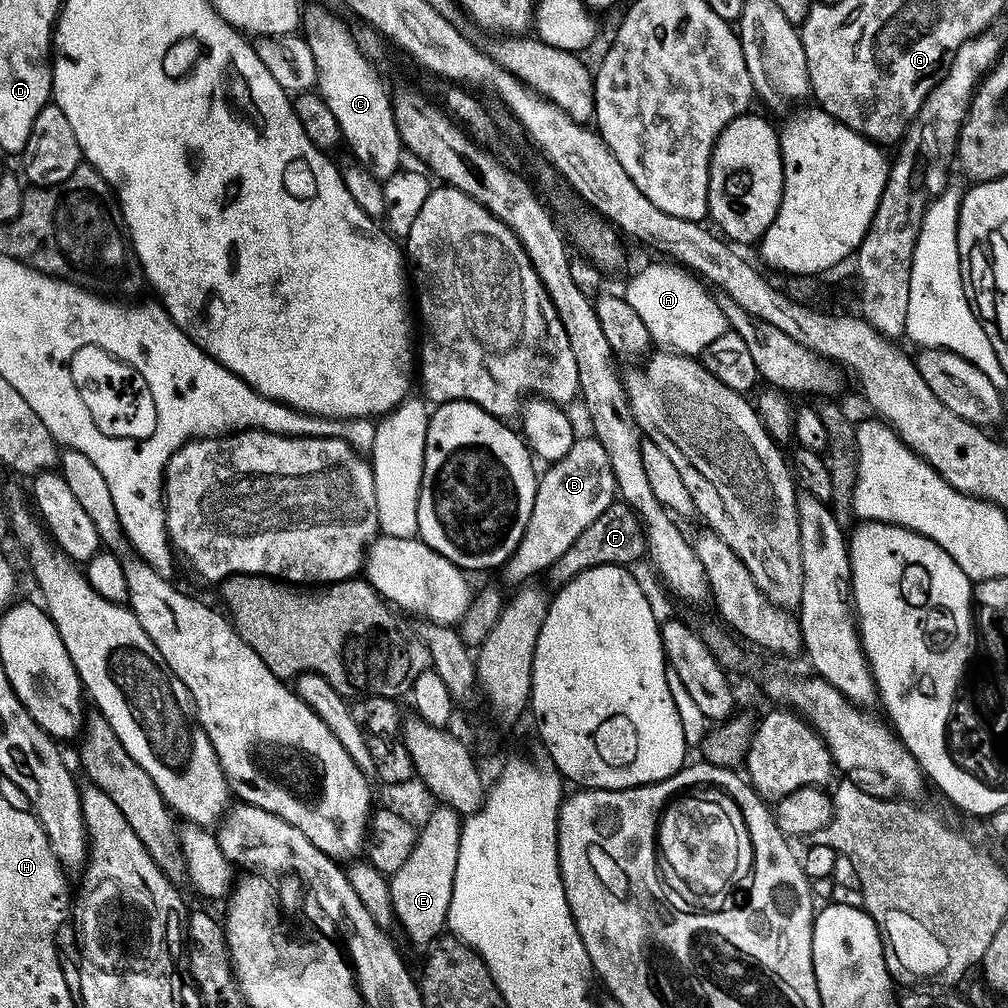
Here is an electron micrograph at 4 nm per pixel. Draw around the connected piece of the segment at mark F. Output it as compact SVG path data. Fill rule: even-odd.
M623 502L611 504L608 509L570 545L570 550L558 558L552 567L548 569L546 576L556 583L556 586L563 586L572 581L579 572L585 572L599 564L619 564L621 566L631 565L631 560L643 557L646 552L644 542L644 526L636 517L636 512Z

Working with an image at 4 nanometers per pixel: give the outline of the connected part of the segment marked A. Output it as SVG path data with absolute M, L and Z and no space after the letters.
M660 263L664 264L652 264L642 269L629 282L628 289L622 292L624 301L642 322L646 322L646 330L650 330L653 341L661 349L695 357L726 330L724 315L715 299L711 295L708 297L709 289L695 275L671 263Z

